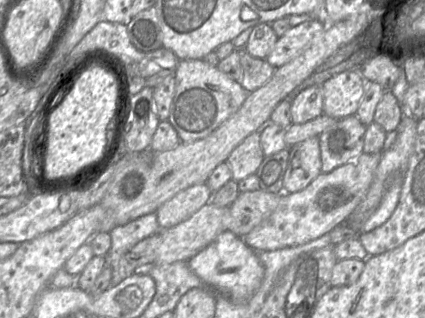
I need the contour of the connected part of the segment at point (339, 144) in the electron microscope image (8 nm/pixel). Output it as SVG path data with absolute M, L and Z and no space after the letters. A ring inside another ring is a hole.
M356 115L339 119L319 138L322 173L329 173L363 153L366 126Z

